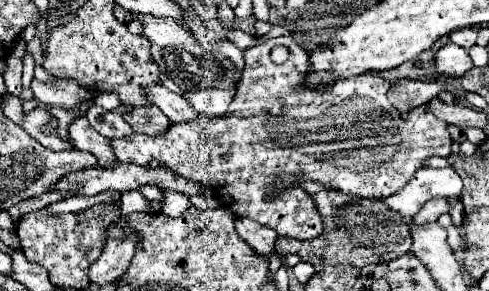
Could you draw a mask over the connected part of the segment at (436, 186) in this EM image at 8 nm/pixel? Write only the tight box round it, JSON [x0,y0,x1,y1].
[383,168,461,220]

